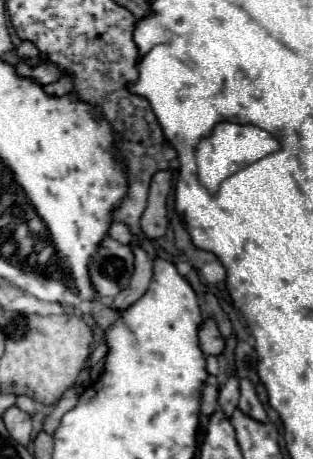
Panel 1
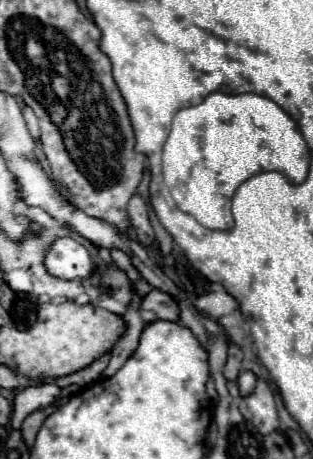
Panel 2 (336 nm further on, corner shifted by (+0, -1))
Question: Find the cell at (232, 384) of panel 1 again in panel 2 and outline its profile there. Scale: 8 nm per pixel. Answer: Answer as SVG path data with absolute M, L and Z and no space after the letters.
M243 370L243 372L239 374L239 378L237 378L241 396L249 396L249 394L253 392L253 388L255 388L255 382L257 382L257 376L255 376L253 372L249 372L249 370Z

